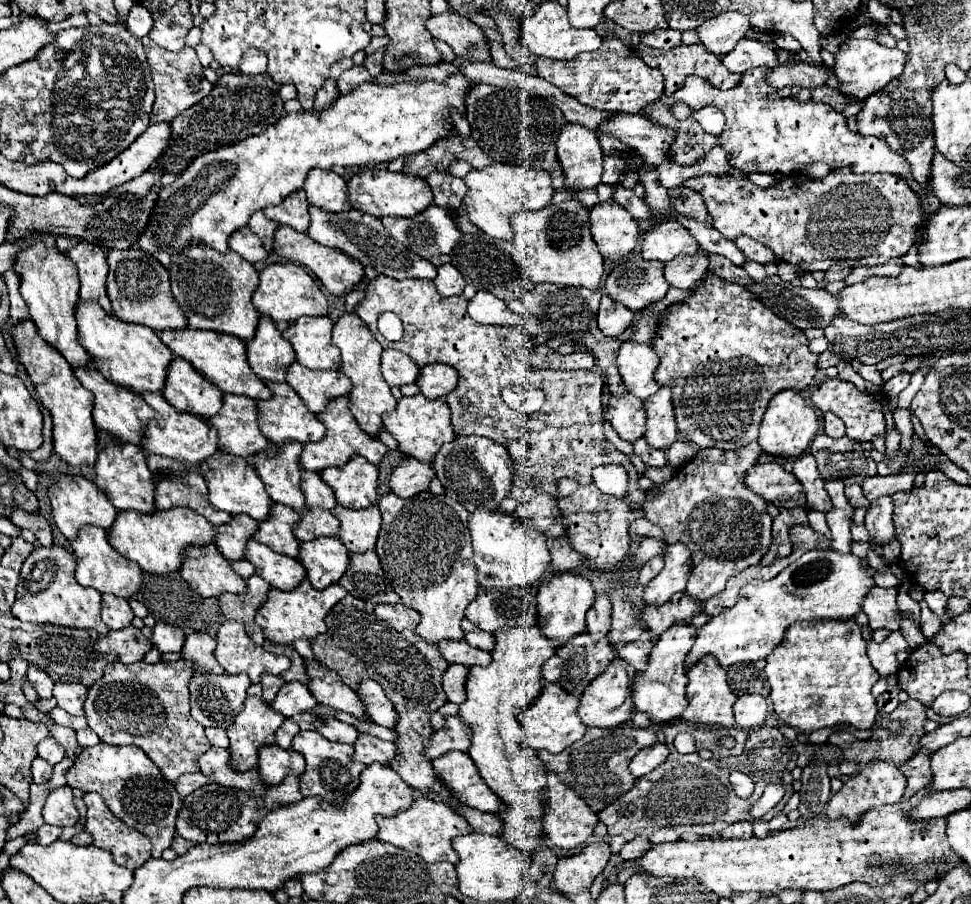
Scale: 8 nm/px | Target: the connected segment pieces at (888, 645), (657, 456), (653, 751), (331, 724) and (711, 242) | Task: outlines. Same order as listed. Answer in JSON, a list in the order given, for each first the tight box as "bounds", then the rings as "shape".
[{"bounds":[868,632,910,676],"shape":[[[892,632],[884,642],[868,640],[868,658],[880,676],[896,674],[900,664],[896,660],[898,652],[906,652],[910,646],[900,632]]]},{"bounds":[634,438,666,466],"shape":[[[644,438],[634,442],[634,454],[638,454],[646,466],[664,466],[666,464],[666,452],[652,448]]]},{"bounds":[630,742,670,778],"shape":[[[656,742],[656,744],[650,746],[650,748],[640,750],[640,752],[632,758],[632,762],[630,762],[630,772],[632,772],[632,776],[634,776],[634,778],[640,778],[640,776],[648,774],[650,770],[654,770],[656,766],[660,766],[660,764],[666,760],[668,752],[670,752],[668,746],[666,746],[666,744],[660,744],[660,742]]]},{"bounds":[314,716,358,744],"shape":[[[322,716],[314,722],[316,730],[326,736],[328,740],[334,740],[334,742],[346,742],[346,744],[354,744],[356,738],[358,738],[358,730],[352,726],[352,724],[344,724],[332,716]]]},{"bounds":[678,214,746,266],"shape":[[[678,214],[678,222],[684,224],[690,230],[690,234],[698,240],[700,248],[714,252],[714,254],[720,254],[720,256],[728,258],[730,262],[734,262],[736,266],[744,266],[746,256],[740,252],[740,248],[734,242],[720,236],[720,232],[716,232],[714,226],[702,224],[702,222],[696,222],[696,220],[688,220],[682,214]]]}]

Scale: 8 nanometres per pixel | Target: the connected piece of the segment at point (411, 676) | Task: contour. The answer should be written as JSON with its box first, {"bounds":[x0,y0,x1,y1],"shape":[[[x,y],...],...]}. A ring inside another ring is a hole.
{"bounds":[310,594,452,804],"shape":[[[346,594],[326,616],[326,634],[312,638],[310,644],[318,662],[330,670],[336,670],[342,682],[352,690],[356,690],[360,680],[366,678],[376,680],[384,688],[388,700],[398,710],[396,732],[400,738],[396,740],[398,750],[396,758],[392,760],[392,768],[396,768],[398,774],[404,776],[404,780],[426,798],[448,804],[452,794],[436,778],[432,760],[424,756],[424,750],[432,736],[428,720],[442,704],[446,704],[442,674],[450,664],[440,656],[436,644],[428,644],[416,636],[416,624],[420,624],[420,612],[406,608],[404,604],[374,606],[354,598],[352,594]]]}

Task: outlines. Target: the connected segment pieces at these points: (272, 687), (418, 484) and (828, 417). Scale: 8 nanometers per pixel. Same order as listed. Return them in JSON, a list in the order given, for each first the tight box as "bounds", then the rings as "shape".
[{"bounds":[262,674,286,704],"shape":[[[264,674],[264,676],[262,676],[262,688],[264,688],[264,694],[262,694],[262,698],[264,698],[264,702],[272,704],[272,700],[276,698],[278,690],[280,690],[284,684],[286,684],[286,682],[284,682],[280,676]]]},{"bounds":[390,458,436,498],"shape":[[[404,458],[390,476],[390,488],[400,498],[412,498],[418,492],[426,492],[432,478],[436,478],[436,474],[430,462]]]},{"bounds":[824,412,844,438],"shape":[[[824,412],[824,432],[832,438],[842,438],[844,436],[844,422],[832,412]]]}]

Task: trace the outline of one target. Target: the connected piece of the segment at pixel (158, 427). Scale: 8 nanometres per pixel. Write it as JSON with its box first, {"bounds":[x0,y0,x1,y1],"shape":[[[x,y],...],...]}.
{"bounds":[142,394,218,464],"shape":[[[144,394],[144,400],[148,402],[150,408],[154,408],[156,416],[148,422],[148,432],[144,434],[142,448],[148,450],[148,454],[160,454],[160,456],[170,456],[176,460],[184,460],[186,464],[200,464],[204,458],[210,458],[218,450],[218,432],[212,428],[202,418],[196,418],[192,414],[178,412],[172,408],[162,394]]]}

